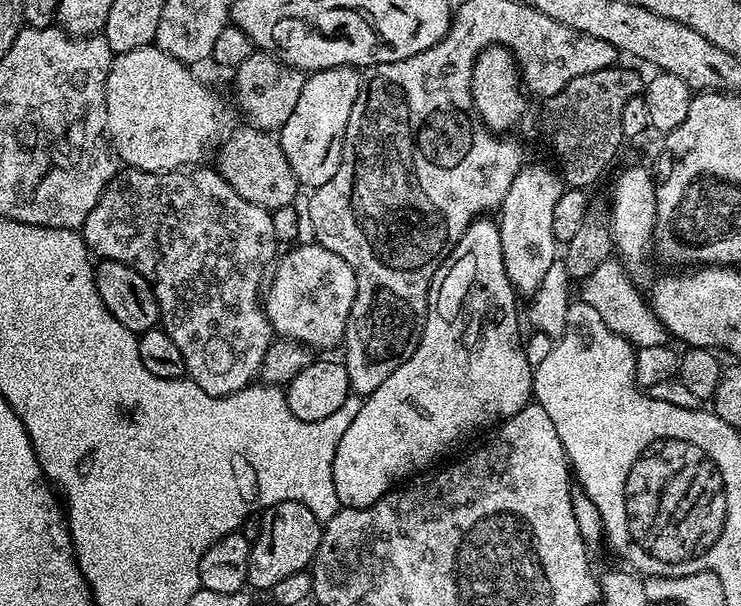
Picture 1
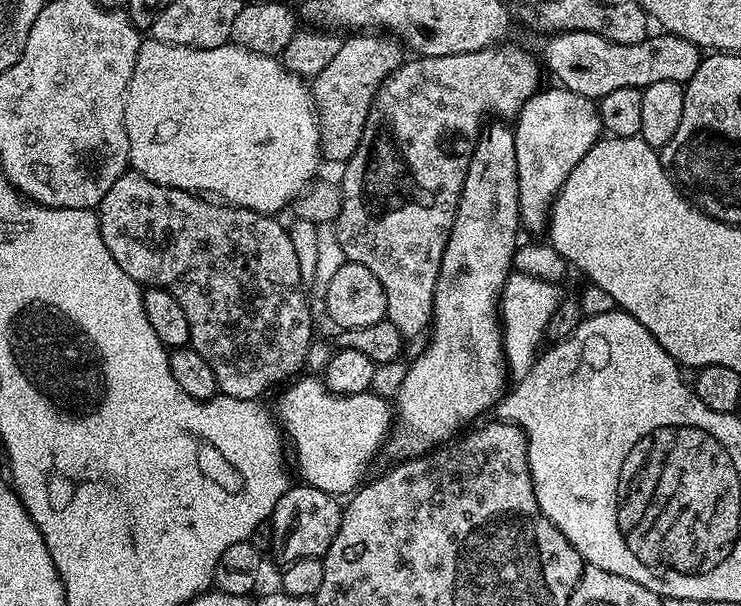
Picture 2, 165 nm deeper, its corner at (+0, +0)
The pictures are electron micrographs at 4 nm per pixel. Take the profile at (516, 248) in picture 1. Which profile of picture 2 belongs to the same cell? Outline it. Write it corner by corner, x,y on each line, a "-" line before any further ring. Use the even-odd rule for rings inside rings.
563,86
555,87
545,87
535,92
514,120
520,223
532,232
543,233
547,229
552,203
556,201
566,178
570,178
574,166
586,158
586,154
602,136
597,101
574,94

